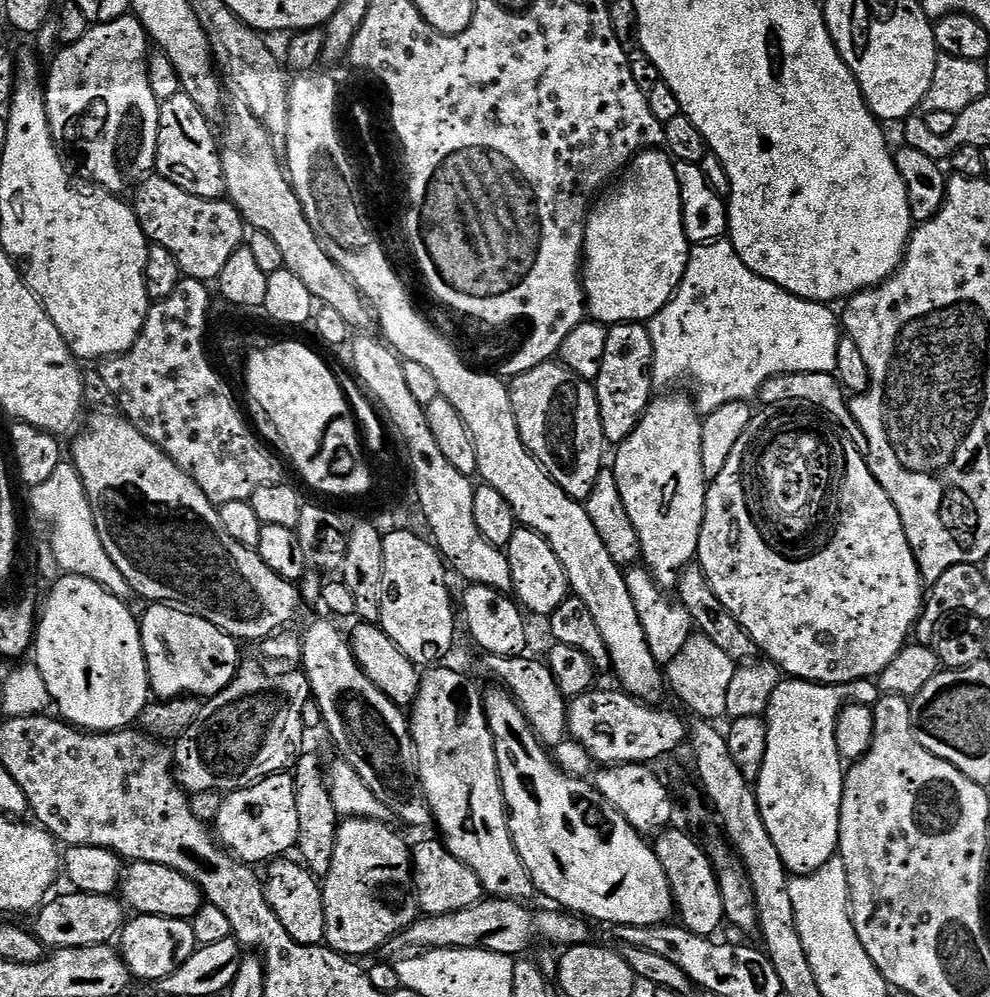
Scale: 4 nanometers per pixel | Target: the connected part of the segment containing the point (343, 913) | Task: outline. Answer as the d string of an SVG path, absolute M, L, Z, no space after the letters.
M357 816L340 821L334 846L334 862L328 875L323 877L322 891L326 918L324 944L342 956L361 958L360 956L368 956L371 952L379 953L384 945L406 931L418 918L416 893L412 887L412 849L409 841L404 841L392 826L382 820Z

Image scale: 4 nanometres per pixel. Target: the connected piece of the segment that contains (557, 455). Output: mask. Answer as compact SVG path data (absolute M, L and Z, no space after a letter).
M549 362L534 366L534 370L526 370L521 376L511 377L508 393L514 418L518 422L518 434L526 450L530 450L532 457L548 471L554 482L558 482L558 486L562 486L562 490L566 490L566 494L570 494L570 498L581 502L588 501L590 490L594 490L594 482L598 482L598 474L606 468L604 464L606 441L595 387L563 364Z

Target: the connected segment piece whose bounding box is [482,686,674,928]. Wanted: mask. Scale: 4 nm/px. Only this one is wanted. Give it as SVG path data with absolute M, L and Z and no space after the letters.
M492 686L487 693L483 693L484 713L488 719L490 726L490 734L492 741L496 744L496 761L498 762L498 774L500 775L500 785L502 786L502 794L504 795L504 805L508 808L508 825L510 826L510 834L514 846L518 850L518 854L522 858L522 862L526 866L526 870L530 874L530 878L534 882L537 893L548 900L553 900L553 905L559 906L561 909L567 910L581 918L587 918L589 921L601 920L604 924L612 924L611 926L654 926L655 924L665 923L673 915L674 905L672 902L672 891L670 890L670 882L666 878L666 870L662 870L662 862L658 862L655 847L651 843L648 844L641 833L634 830L634 826L630 826L630 822L626 822L626 818L622 818L622 814L618 814L618 810L614 810L614 806L610 806L602 798L602 794L587 779L580 779L574 776L568 776L556 764L550 755L549 749L540 743L539 738L534 734L534 730L528 724L528 720L522 714L522 710L513 700L512 695L508 691L499 687Z

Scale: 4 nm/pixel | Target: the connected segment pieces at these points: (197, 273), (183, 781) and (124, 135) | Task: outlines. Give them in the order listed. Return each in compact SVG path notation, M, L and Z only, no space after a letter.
M159 174L147 177L135 189L134 211L145 236L151 243L166 246L176 256L181 273L190 280L219 281L230 254L246 240L246 225L240 211L227 198L211 200L186 194L182 186L174 186Z
M241 663L240 671L230 682L230 686L226 686L226 690L222 690L217 696L203 701L196 721L174 744L174 775L176 783L185 792L236 792L268 776L288 772L295 765L305 751L306 729L302 722L302 706L306 706L306 702L313 699L313 695L308 677L303 671L288 671L290 672L285 676L267 676L258 665Z
M129 14L114 22L91 25L78 42L63 45L51 57L52 69L46 72L44 105L52 136L61 145L69 144L80 155L85 170L89 172L87 175L113 194L124 194L127 188L135 189L156 167L160 101L154 90L150 90L149 55L150 37L140 21Z

